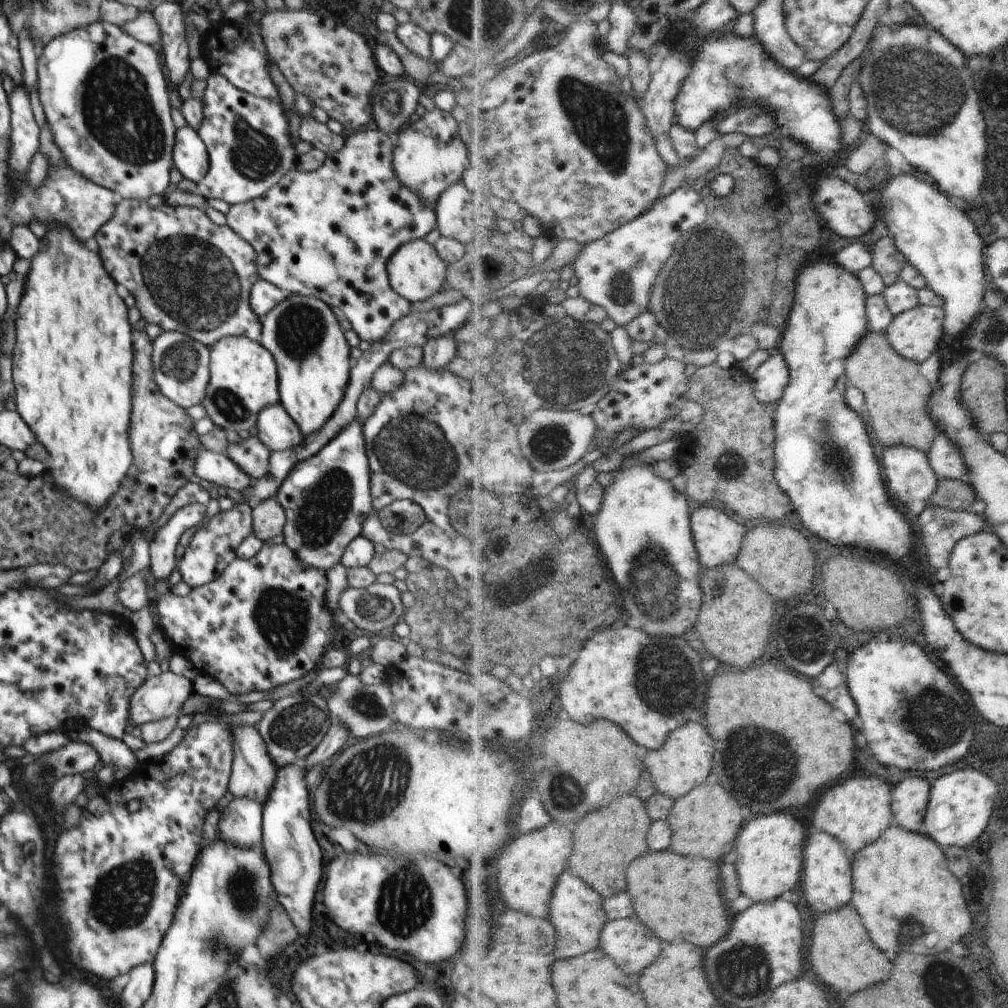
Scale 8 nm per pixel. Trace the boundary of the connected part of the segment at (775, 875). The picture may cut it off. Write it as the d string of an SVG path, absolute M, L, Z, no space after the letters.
M776 812L772 816L756 818L750 822L736 840L738 852L738 872L742 876L742 890L754 902L772 902L782 897L792 896L794 888L802 880L806 868L806 828L792 814Z

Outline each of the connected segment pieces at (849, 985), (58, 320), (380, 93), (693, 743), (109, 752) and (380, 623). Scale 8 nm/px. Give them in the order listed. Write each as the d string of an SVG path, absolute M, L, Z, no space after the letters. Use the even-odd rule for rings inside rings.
M851 904L830 914L816 915L816 930L809 948L815 972L844 999L893 977L894 962L876 944L864 917Z
M50 224L47 227L48 246L42 248L34 258L32 258L32 268L26 280L26 292L22 296L20 308L18 308L18 318L16 318L16 348L14 348L12 362L12 382L15 386L15 404L16 410L32 428L34 436L38 443L42 444L48 452L49 462L46 463L47 472L52 474L54 484L60 492L66 492L69 498L80 500L90 510L100 510L104 508L111 498L120 488L124 476L127 476L132 464L132 451L130 442L128 442L128 426L130 426L130 410L132 410L132 400L130 400L130 386L132 386L132 334L130 334L130 324L126 316L126 306L122 298L116 294L116 286L112 278L104 272L102 268L102 258L96 256L96 252L84 248L80 240L72 234L72 230L66 224Z
M394 76L375 86L371 99L377 128L393 139L415 117L421 87L407 76Z
M688 722L686 726L672 732L664 748L648 751L645 768L652 772L660 793L668 794L679 801L710 780L714 772L714 754L716 740L710 732L706 734L706 726L700 722Z
M88 727L67 735L70 741L84 742L84 744L92 746L98 752L98 756L104 762L104 765L131 768L133 770L138 766L134 751L130 750L130 747L123 740L112 738L112 736L102 734Z
M376 582L359 589L349 586L340 594L338 604L346 618L377 638L382 630L402 621L405 607L400 594L392 584Z

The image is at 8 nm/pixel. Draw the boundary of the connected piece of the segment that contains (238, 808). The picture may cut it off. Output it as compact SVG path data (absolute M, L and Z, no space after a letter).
M234 797L221 812L217 838L238 844L238 848L260 846L262 806L256 800Z

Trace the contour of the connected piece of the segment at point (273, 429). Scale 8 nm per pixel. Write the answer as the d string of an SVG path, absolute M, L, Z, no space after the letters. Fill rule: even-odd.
M279 404L260 410L257 420L258 440L270 452L282 452L296 448L305 441L298 424L288 416L288 412Z

